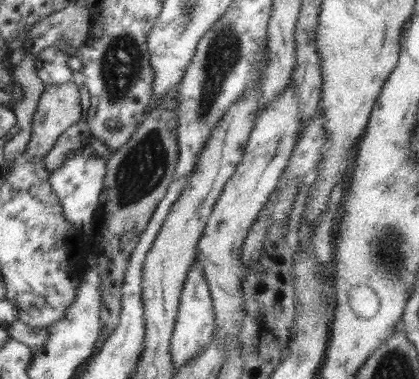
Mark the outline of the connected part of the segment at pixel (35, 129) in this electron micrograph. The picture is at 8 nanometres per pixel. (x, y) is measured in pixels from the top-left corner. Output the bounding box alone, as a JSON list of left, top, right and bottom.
[25,83,82,159]

